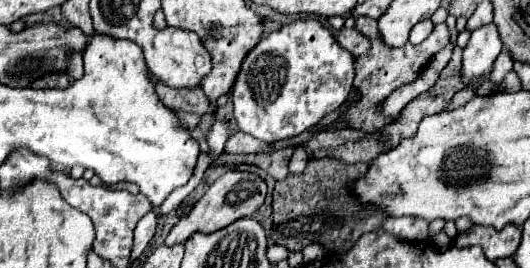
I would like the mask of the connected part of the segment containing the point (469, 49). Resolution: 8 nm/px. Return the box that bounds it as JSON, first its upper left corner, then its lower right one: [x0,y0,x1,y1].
[463,22,503,80]

